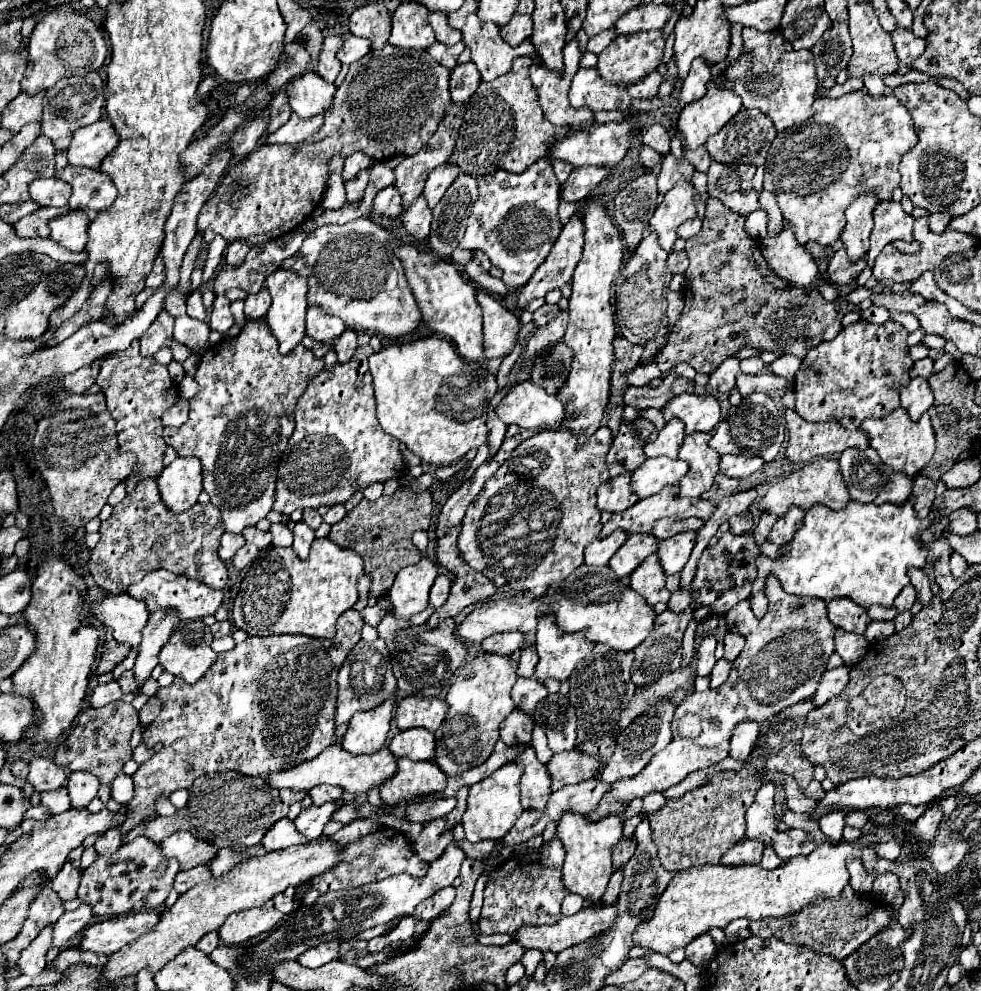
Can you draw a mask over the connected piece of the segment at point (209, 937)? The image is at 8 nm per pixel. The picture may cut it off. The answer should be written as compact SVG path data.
M211 931L211 933L207 933L195 947L197 947L199 951L203 951L205 955L209 955L217 945L219 945L219 933L217 933L217 931Z

